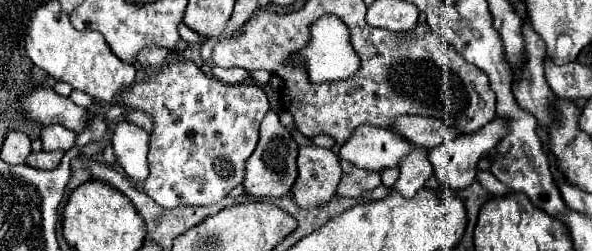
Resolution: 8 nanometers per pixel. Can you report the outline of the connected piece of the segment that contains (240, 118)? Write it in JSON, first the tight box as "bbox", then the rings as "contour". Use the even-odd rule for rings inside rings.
{"bbox":[121,60,269,208],"contour":[[[189,60],[167,64],[167,70],[155,78],[133,84],[121,94],[121,102],[129,108],[151,114],[155,120],[155,130],[149,140],[149,176],[145,180],[145,194],[165,208],[209,206],[223,200],[237,184],[241,184],[245,162],[259,140],[259,124],[269,112],[267,94],[257,84],[225,84],[217,78],[205,76],[201,68]]]}

